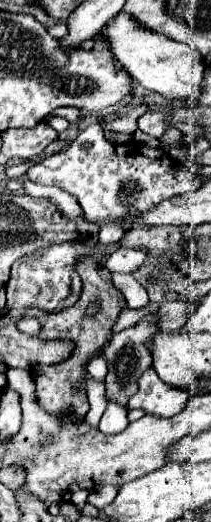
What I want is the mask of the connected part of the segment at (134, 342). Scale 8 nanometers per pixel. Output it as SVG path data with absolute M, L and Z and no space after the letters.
M147 315L137 325L115 333L113 339L109 341L109 345L103 351L103 357L109 365L109 373L107 373L107 379L105 379L107 399L119 403L121 407L127 407L129 397L133 397L133 393L137 393L137 381L139 381L141 373L145 373L145 369L151 367L151 355L145 347L145 341L157 331L157 325L153 323L153 317L155 315Z

